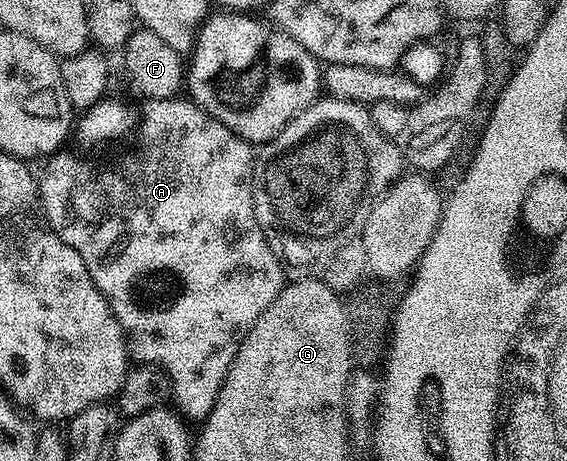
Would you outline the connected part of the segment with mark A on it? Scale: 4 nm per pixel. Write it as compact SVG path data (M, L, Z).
M179 96L164 100L151 98L145 105L146 107L140 110L140 121L136 127L138 158L142 162L132 163L130 170L101 170L100 167L93 166L92 163L85 162L84 159L77 158L74 154L55 153L45 163L47 166L42 178L40 174L38 197L46 222L54 229L56 236L60 236L64 244L68 244L68 248L80 252L80 260L84 260L84 268L88 268L88 276L92 276L92 284L96 284L104 300L108 300L120 328L127 336L128 353L131 359L138 364L158 366L161 370L165 370L166 375L170 377L170 393L178 413L191 423L201 424L212 412L216 396L226 382L228 368L240 344L246 339L248 332L256 324L256 320L260 320L264 308L268 308L268 304L272 304L272 300L276 300L276 296L282 291L284 266L274 249L270 247L270 242L264 236L256 220L254 211L256 154L251 143L236 136L236 132L224 128L220 120L216 120L211 114L200 109L194 101L187 100L185 97Z

